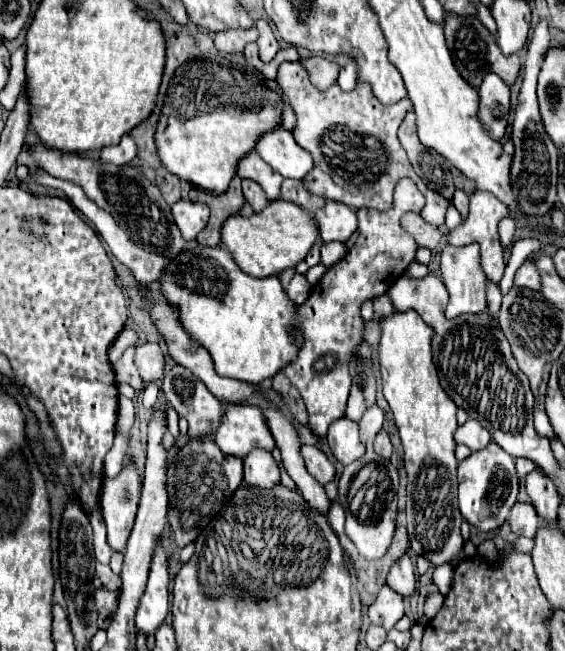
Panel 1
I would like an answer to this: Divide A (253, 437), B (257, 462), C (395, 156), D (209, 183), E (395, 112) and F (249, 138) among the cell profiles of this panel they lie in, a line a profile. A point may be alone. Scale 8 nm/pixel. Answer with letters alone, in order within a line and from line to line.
A
B
C E
D F

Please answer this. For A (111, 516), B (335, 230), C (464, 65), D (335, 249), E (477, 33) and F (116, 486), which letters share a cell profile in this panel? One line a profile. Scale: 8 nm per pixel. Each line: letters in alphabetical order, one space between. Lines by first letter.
A F
B
C E
D

